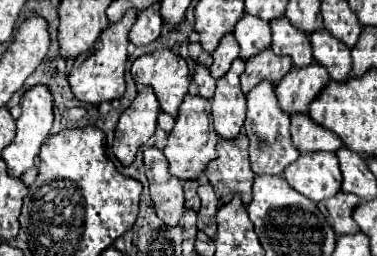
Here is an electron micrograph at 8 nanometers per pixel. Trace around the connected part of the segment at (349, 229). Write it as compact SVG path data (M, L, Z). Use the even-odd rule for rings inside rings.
M340 191L334 197L318 203L318 209L322 215L326 215L326 219L330 219L330 225L338 235L354 235L358 233L358 225L352 219L352 211L358 203L360 199L356 195L346 195Z

